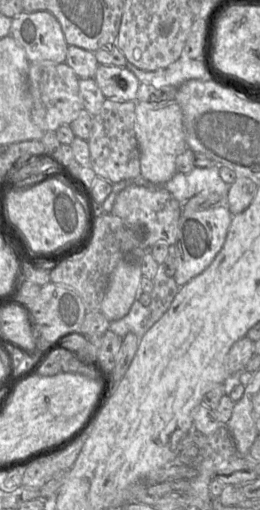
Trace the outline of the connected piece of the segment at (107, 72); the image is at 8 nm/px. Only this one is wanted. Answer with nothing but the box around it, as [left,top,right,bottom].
[94,64,140,101]

